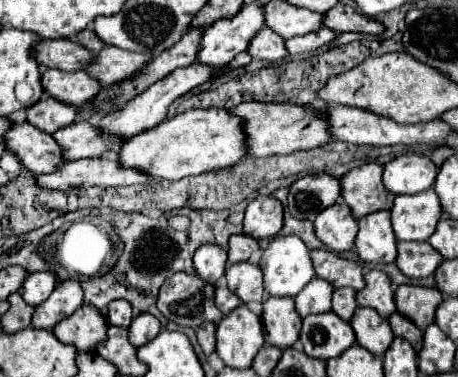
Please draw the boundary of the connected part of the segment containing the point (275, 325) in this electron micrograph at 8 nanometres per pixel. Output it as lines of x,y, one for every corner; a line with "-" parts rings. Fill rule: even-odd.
266,298
264,300
264,314
262,314
264,326
266,326
266,342
286,350
290,348
302,330
302,318
296,312
294,298

